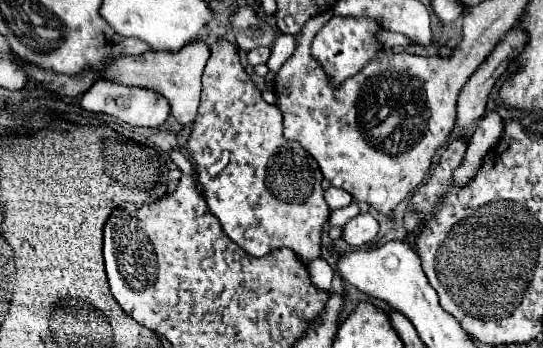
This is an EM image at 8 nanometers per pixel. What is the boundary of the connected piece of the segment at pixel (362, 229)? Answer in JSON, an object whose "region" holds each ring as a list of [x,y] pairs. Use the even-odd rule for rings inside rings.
{"region":[[[365,213],[357,215],[343,227],[343,239],[353,247],[361,247],[369,243],[377,233],[379,233],[379,223]]]}

